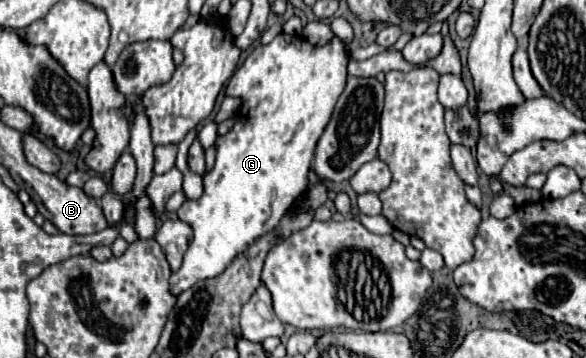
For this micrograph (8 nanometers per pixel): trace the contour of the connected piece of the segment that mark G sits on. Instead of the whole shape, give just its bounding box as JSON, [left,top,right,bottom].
[170,33,346,295]

